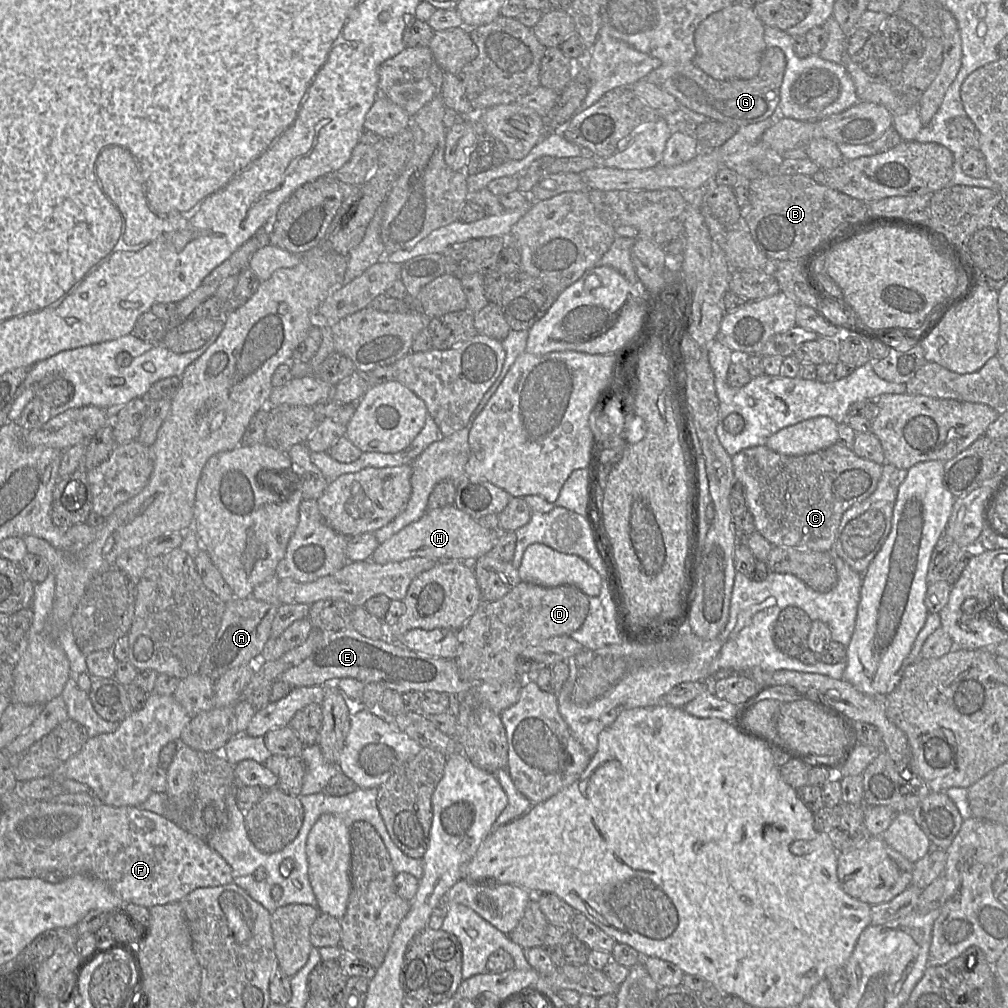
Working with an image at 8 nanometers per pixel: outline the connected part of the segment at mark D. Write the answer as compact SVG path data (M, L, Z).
M521 581L503 598L481 602L475 614L459 630L460 649L455 657L461 676L473 683L517 681L517 661L522 651L541 640L570 636L584 623L589 613L589 597L575 586L544 587Z

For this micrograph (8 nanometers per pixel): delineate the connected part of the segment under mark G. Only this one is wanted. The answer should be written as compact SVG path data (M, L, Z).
M767 47L757 75L750 79L717 80L693 63L661 65L642 79L671 94L679 104L694 112L712 120L741 127L769 117L777 117L785 66L786 60L782 50L778 47Z

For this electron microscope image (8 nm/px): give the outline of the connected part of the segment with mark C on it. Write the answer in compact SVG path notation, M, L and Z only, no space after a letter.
M838 443L799 456L780 454L765 445L746 448L732 456L734 477L745 489L747 510L753 516L756 531L772 546L818 552L831 552L843 514L876 490L882 466L857 456L853 450Z

